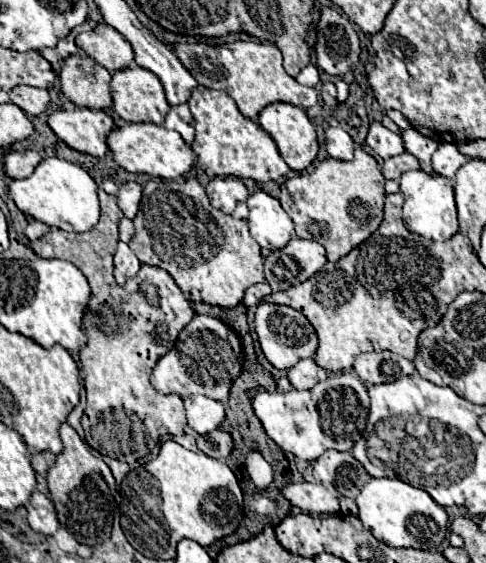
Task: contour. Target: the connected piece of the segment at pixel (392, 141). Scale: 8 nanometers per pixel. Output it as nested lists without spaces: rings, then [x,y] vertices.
[[[371,123],[369,135],[367,135],[367,145],[383,159],[389,159],[389,157],[405,151],[401,137],[393,131],[389,131],[383,123]]]

